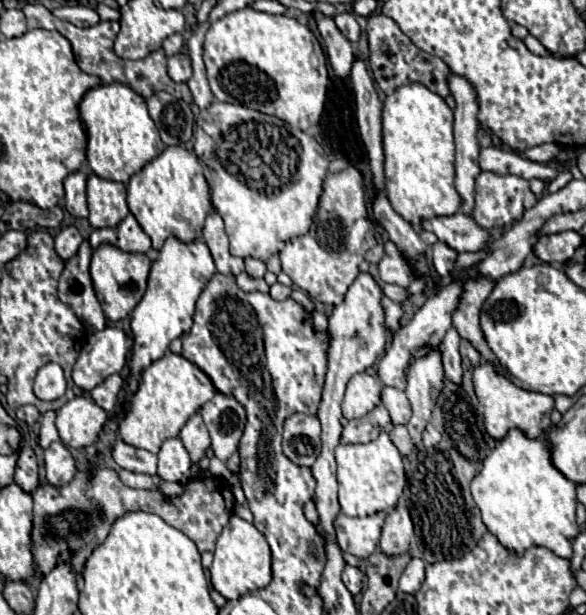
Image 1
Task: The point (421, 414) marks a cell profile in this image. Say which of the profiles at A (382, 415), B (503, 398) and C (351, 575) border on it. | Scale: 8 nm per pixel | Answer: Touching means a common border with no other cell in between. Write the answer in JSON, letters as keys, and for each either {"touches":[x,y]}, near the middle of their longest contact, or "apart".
{"A":"apart","B":"apart","C":"apart"}

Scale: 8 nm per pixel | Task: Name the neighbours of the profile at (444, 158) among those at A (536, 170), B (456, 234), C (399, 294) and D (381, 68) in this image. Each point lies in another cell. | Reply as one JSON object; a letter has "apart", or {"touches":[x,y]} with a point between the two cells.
{"A":"apart","B":{"touches":[440,216]},"C":"apart","D":{"touches":[417,83]}}

